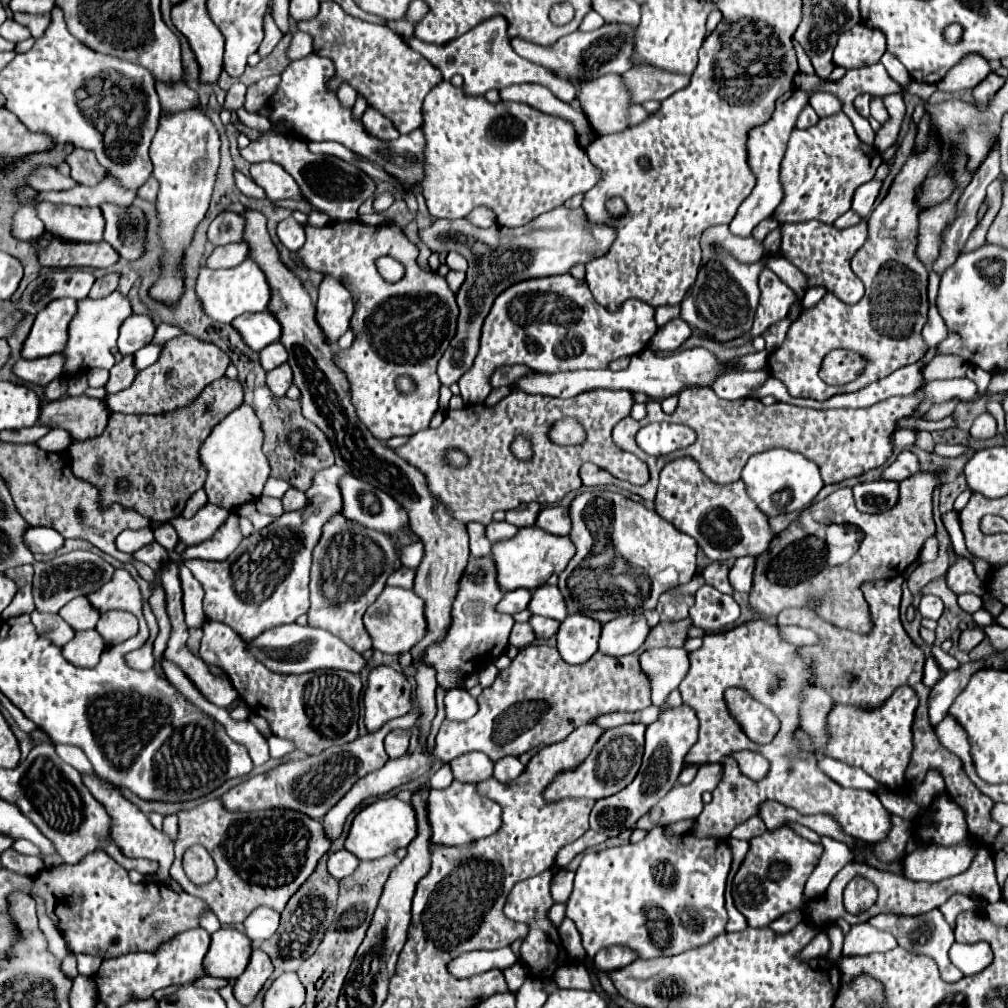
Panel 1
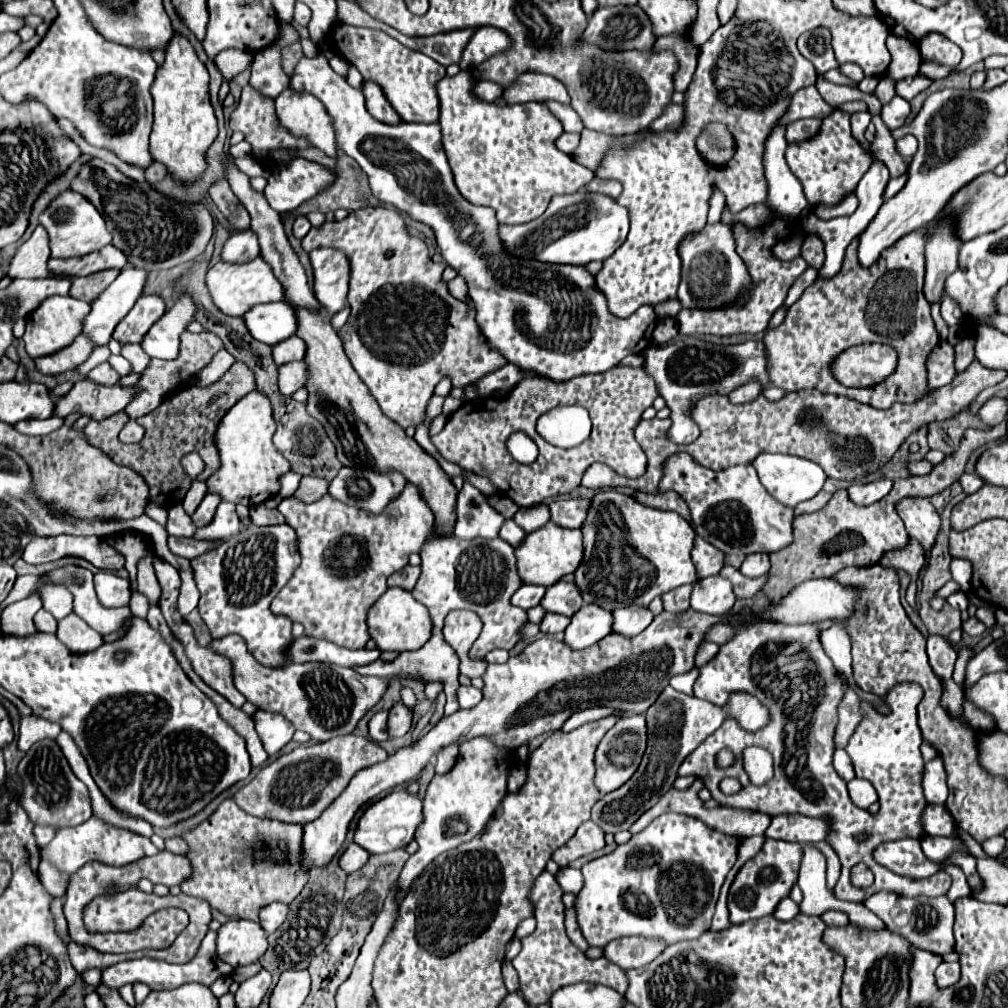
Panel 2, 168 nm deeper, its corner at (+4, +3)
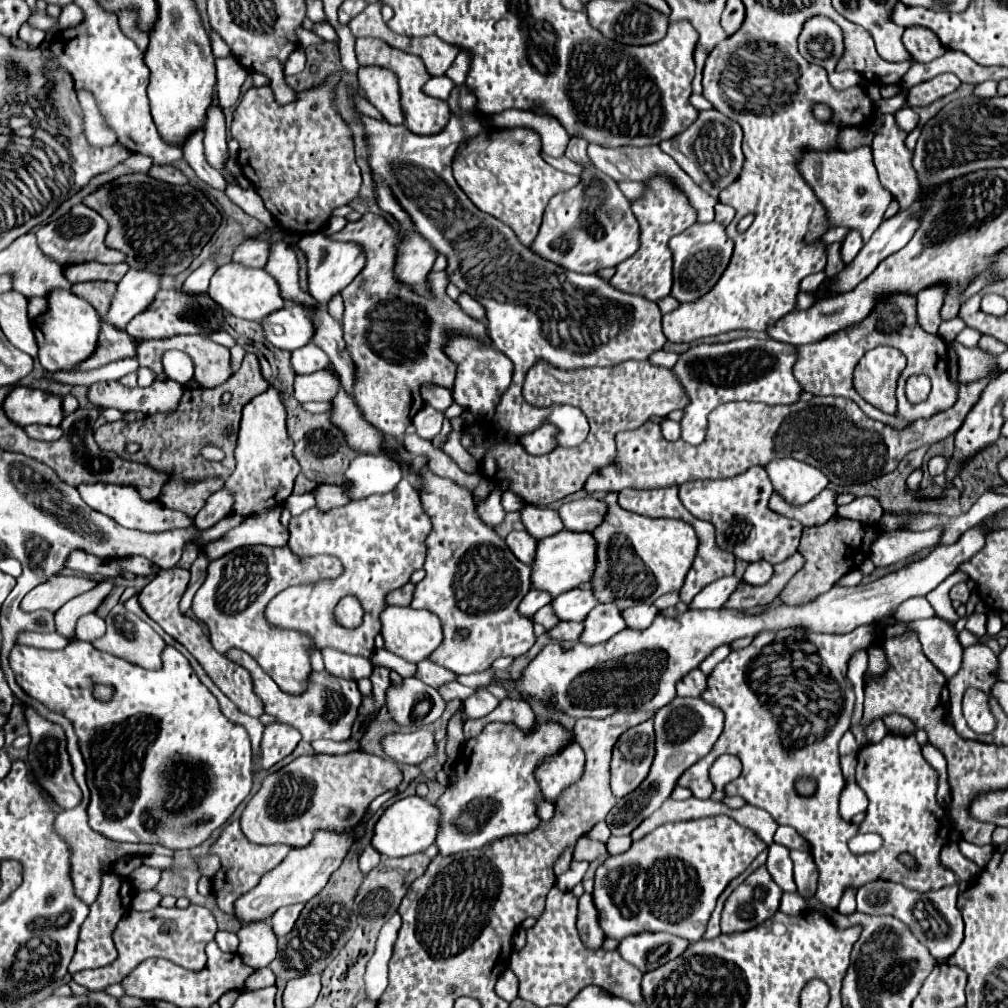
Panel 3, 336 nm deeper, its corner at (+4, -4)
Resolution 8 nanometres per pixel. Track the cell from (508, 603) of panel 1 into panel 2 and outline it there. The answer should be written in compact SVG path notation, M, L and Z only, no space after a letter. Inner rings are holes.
M522 584L518 588L518 592L512 596L512 604L522 608L522 610L528 610L528 608L534 608L540 604L540 600L544 598L546 594L546 588L544 586L532 586L532 584Z

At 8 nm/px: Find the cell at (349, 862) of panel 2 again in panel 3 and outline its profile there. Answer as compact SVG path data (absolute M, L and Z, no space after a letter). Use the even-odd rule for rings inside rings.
M366 847L358 857L358 867L362 869L362 873L370 873L378 863L380 863L380 855L374 847Z

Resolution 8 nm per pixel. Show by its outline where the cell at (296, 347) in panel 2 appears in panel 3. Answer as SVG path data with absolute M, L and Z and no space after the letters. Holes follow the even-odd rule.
M304 345L302 349L294 349L290 353L290 363L296 373L314 373L330 367L328 355L316 345Z

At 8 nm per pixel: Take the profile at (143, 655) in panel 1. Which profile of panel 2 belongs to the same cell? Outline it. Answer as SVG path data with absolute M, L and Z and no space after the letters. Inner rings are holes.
M132 591L129 607L134 615L146 619L149 602L147 598L138 591Z

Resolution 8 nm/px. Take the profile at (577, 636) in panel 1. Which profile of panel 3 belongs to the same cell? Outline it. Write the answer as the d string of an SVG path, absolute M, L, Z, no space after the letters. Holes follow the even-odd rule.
M600 603L584 619L584 631L578 641L592 647L592 645L608 641L622 629L626 629L626 623L620 615L620 609L612 603L606 603L606 605Z

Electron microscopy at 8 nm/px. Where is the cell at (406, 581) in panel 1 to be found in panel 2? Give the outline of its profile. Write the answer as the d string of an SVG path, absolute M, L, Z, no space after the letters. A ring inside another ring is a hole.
M406 566L404 570L400 570L398 574L392 574L388 578L388 586L398 586L398 588L404 588L404 590L412 590L416 580L418 580L418 574L420 574L420 566Z

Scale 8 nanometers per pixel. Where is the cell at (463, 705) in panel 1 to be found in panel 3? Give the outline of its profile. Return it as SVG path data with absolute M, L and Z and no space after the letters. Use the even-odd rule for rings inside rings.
M476 691L472 697L468 697L464 701L464 711L470 719L478 719L488 715L490 711L494 711L498 707L498 699L492 697L488 691Z

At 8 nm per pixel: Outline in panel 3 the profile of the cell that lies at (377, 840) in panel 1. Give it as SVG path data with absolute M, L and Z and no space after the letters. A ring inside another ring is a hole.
M418 795L404 797L400 801L392 803L382 813L378 823L374 825L372 847L378 849L378 853L384 857L406 857L406 855L414 855L414 853L422 853L434 843L438 823L440 823L440 813L438 813L436 805L430 805L426 799L422 799Z

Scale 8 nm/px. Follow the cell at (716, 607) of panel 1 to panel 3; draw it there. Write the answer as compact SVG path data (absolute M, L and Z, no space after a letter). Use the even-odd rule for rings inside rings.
M724 577L706 585L690 603L690 609L722 609L738 585L736 577Z

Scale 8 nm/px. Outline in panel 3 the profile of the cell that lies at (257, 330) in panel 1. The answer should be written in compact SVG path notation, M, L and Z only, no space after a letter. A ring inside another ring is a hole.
M286 305L286 309L278 309L278 313L270 313L266 321L260 321L264 337L270 345L292 351L306 345L314 333L306 311L298 305Z

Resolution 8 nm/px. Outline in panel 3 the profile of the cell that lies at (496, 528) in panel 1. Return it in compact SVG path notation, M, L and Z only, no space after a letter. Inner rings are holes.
M512 531L506 537L506 545L510 547L510 551L526 565L532 563L534 559L534 551L536 551L536 539L532 535L528 535L526 531Z

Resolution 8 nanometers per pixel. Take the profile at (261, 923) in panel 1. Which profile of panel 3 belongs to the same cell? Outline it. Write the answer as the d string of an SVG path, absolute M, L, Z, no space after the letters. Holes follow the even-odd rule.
M288 905L288 907L278 909L278 913L274 913L274 917L270 919L270 925L272 925L276 937L282 937L282 935L286 935L292 929L292 925L298 919L302 907L304 905Z

